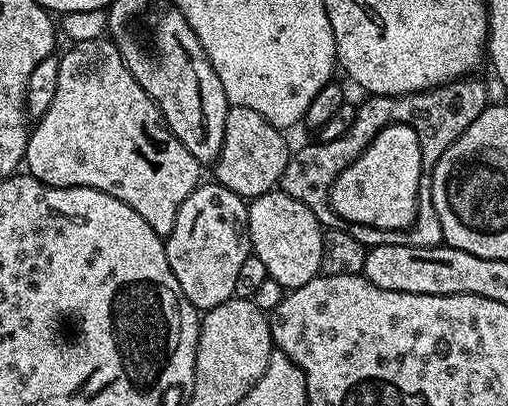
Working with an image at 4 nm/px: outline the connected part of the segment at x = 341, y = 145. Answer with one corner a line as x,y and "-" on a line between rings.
470,75
461,77
458,81
448,81
446,85
436,85
433,89
424,89
422,93
408,93
407,95
391,95
390,97
366,96
362,105
356,106
357,114
351,119
351,127
339,135
339,139
321,141
317,145
305,145
301,150
290,156
287,167
281,176
280,192
291,195
291,199
299,199
303,207
307,207
315,215
315,219
326,230
344,229
347,222
332,209
329,193
336,177
350,167
365,148
375,139
379,131
383,131
389,124
413,125
419,137
419,147
422,153
422,169
419,175
418,192
422,196
421,207
417,209
416,227
411,234
392,234
388,230
376,229
371,226
350,224
348,231
366,247
374,245
404,245
412,241
414,245
440,245
441,228
439,215
435,215
433,202
433,169
439,163
443,151
483,115
483,111
491,104
489,89
480,81
480,76

